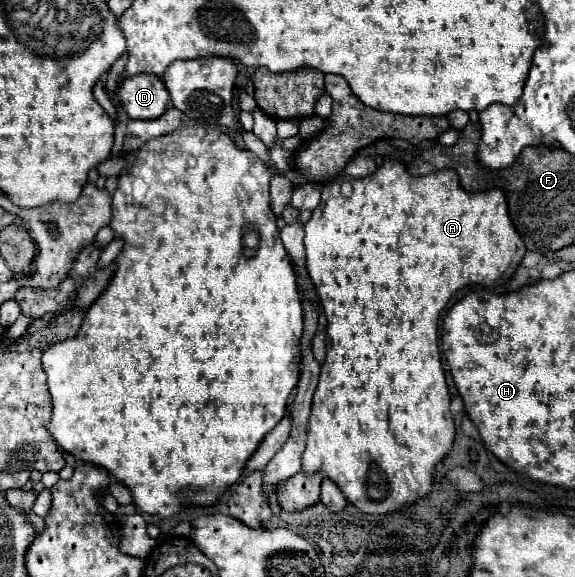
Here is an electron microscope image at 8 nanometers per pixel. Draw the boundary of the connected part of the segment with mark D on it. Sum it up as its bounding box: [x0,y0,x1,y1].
[116,75,170,119]

